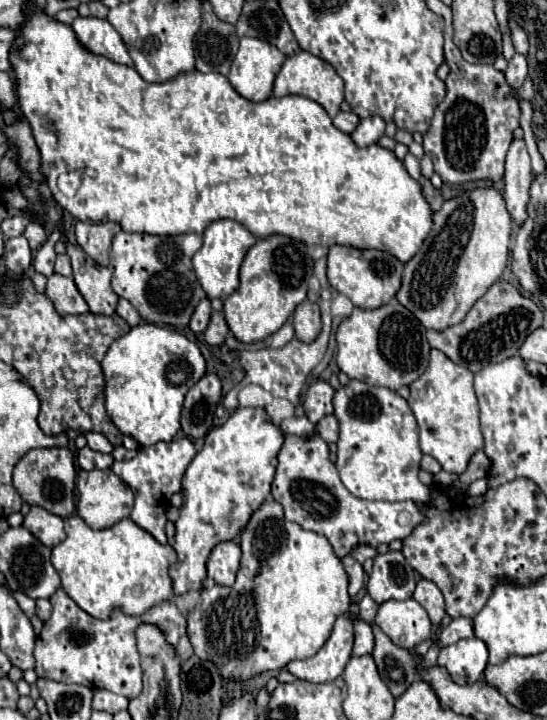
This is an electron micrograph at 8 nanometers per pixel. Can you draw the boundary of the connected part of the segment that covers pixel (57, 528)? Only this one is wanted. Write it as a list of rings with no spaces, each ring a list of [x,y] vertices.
[[[31,507],[23,521],[23,527],[31,531],[47,547],[55,547],[57,543],[63,541],[65,537],[63,525],[65,521],[61,517],[55,517],[53,513],[47,513],[45,509],[39,507]]]

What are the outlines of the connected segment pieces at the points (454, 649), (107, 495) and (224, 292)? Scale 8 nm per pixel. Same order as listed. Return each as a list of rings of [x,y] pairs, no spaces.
[[[477,637],[461,639],[439,651],[437,665],[445,667],[457,685],[471,685],[487,667],[487,647]]]
[[[111,469],[105,471],[79,471],[77,477],[77,489],[79,489],[79,501],[77,501],[77,515],[91,527],[91,529],[107,529],[115,525],[117,521],[129,517],[133,509],[133,493],[131,489],[111,473]]]
[[[217,219],[213,221],[205,233],[203,233],[203,245],[201,249],[193,255],[193,271],[197,275],[197,281],[205,289],[209,299],[225,299],[229,297],[237,287],[239,287],[239,267],[241,261],[247,253],[247,249],[255,243],[257,239],[241,225],[231,219]]]

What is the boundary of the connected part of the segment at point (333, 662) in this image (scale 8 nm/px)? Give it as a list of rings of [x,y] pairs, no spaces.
[[[339,617],[327,643],[313,657],[291,661],[287,665],[287,671],[293,673],[297,679],[311,683],[333,681],[343,673],[345,663],[351,657],[351,649],[353,649],[353,623],[349,617]]]

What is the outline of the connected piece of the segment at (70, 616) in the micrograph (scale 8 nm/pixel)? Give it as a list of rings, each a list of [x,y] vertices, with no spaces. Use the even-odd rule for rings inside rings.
[[[61,587],[49,601],[53,605],[53,613],[45,621],[35,643],[35,673],[51,681],[79,683],[89,689],[107,689],[127,699],[135,699],[141,693],[143,679],[141,655],[135,645],[137,627],[141,623],[159,627],[171,647],[177,647],[179,637],[187,633],[187,617],[175,607],[173,601],[165,601],[159,609],[151,609],[151,613],[145,613],[143,617],[127,617],[123,611],[115,609],[111,619],[105,621],[85,613]]]

